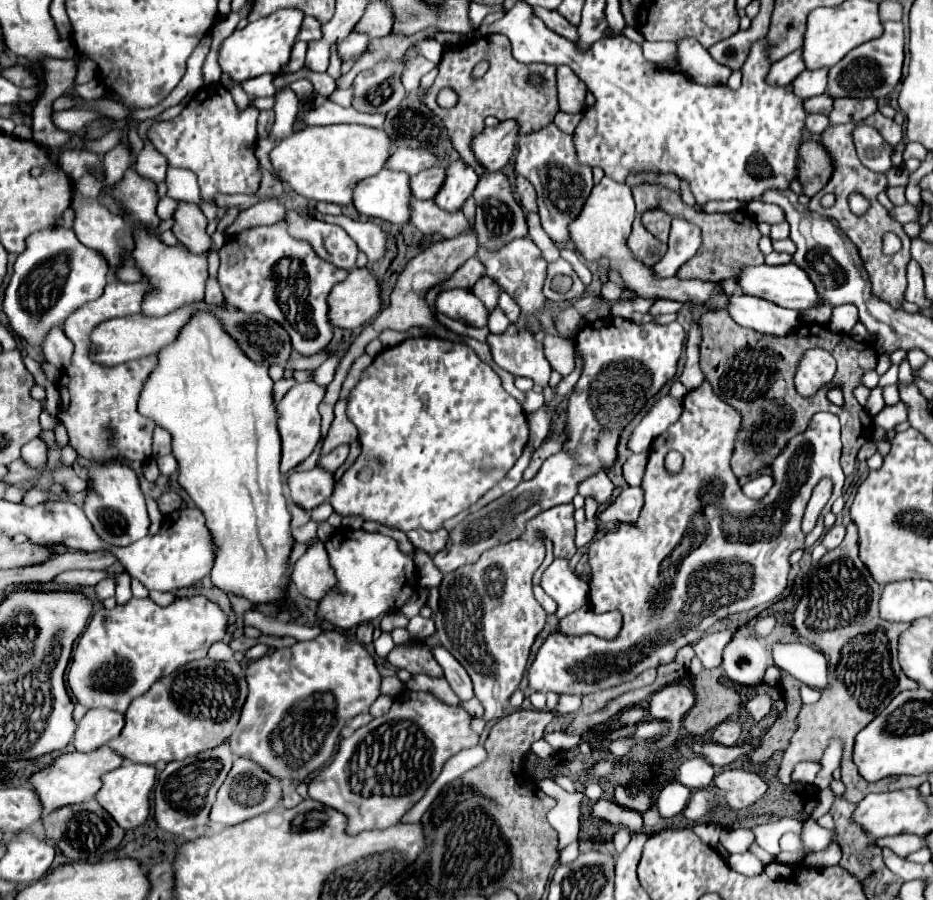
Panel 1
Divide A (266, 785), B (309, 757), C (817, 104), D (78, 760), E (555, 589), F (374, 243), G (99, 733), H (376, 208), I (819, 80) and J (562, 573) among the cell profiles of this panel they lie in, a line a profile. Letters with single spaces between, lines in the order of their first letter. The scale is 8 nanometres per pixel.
A
B
C
D
E J
F
G
H
I

